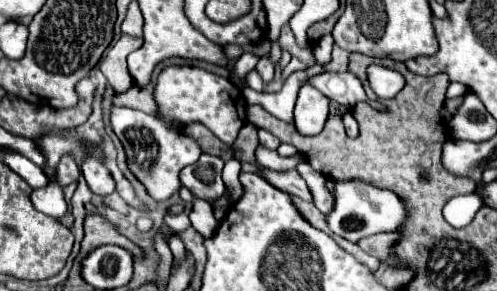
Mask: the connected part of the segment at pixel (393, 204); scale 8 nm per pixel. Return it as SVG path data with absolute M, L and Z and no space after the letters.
M351 178L347 182L333 181L335 210L327 216L327 222L335 234L339 234L351 242L359 242L365 236L373 236L373 234L381 234L381 232L395 232L395 230L403 228L403 224L407 220L407 206L393 190L381 190L373 184L369 184L365 180L357 180L357 178Z

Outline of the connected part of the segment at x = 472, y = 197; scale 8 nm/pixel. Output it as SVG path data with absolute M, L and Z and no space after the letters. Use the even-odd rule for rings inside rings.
M467 194L459 196L457 200L449 200L443 208L443 216L453 228L463 228L475 218L479 208L481 208L479 194Z

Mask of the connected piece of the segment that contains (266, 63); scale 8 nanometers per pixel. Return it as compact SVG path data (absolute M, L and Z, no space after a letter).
M269 54L259 58L259 62L257 62L257 70L259 70L259 74L261 74L263 82L265 82L265 84L269 84L269 82L271 82L271 78L273 78L273 70L275 70L273 62L269 60Z

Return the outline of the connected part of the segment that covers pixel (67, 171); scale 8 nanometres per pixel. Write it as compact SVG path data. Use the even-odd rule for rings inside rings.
M63 154L61 160L59 160L59 166L57 166L57 180L59 180L59 184L67 186L71 182L77 182L77 178L79 178L77 162L73 162L73 156Z

